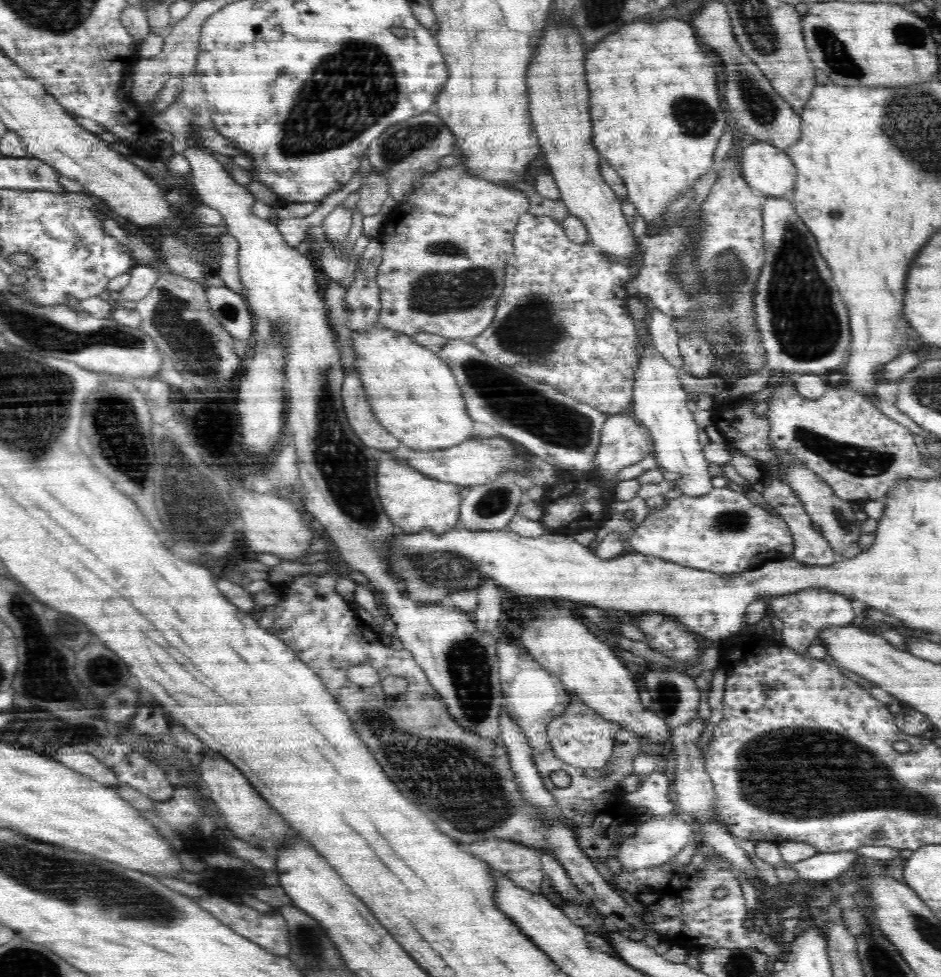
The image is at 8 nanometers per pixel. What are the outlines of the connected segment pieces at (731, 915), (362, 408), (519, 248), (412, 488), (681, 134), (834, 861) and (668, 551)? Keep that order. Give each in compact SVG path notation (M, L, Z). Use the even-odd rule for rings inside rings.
M706 862L698 870L686 868L664 868L652 865L650 868L640 868L640 872L622 872L614 884L624 888L644 906L643 924L646 930L658 932L664 941L686 950L698 950L700 946L711 948L753 948L762 951L767 956L780 956L782 948L778 942L772 940L770 934L756 934L744 930L744 919L747 918L746 902L742 896L742 888L732 872L722 870L716 862ZM717 889L726 890L720 900L713 896ZM662 916L669 916L670 920L662 920Z
M354 369L346 373L342 384L342 399L343 410L346 413L347 422L350 422L351 430L358 434L358 438L366 446L394 452L394 448L398 446L398 438L394 438L390 432L386 432L380 426L380 422L370 412L366 394L362 390L362 379Z
M530 213L521 216L517 224L516 232L513 238L514 252L508 259L505 273L505 288L496 307L495 317L490 327L482 332L479 336L469 337L465 341L468 344L476 345L482 352L498 360L506 366L512 367L516 372L522 372L522 376L533 377L534 380L544 381L546 384L552 384L560 392L572 396L574 400L580 401L586 405L593 406L594 409L600 410L604 415L611 416L612 413L627 413L633 409L634 399L634 374L638 365L638 354L635 348L638 345L639 331L637 322L629 313L629 303L631 298L627 293L629 280L634 278L636 272L639 272L643 266L643 252L639 249L636 252L636 258L630 261L630 266L624 266L618 262L611 262L602 255L601 251L594 247L593 244L575 244L572 242L564 231L562 224L550 218L549 216L535 217Z
M384 454L378 462L377 491L384 512L406 534L430 530L433 534L442 536L459 527L459 508L462 500L460 486L422 475L405 464L402 466L399 460L390 460L390 454Z
M650 14L640 18L644 18L644 20L642 22L640 20L634 20L632 24L628 22L616 34L610 34L604 42L600 42L596 46L596 50L592 50L592 52L590 52L590 49L587 50L585 67L587 90L589 91L589 113L593 128L594 148L597 149L600 156L622 177L627 190L627 199L635 206L637 214L643 216L648 228L658 228L665 220L664 227L661 229L664 230L667 226L666 222L669 222L668 217L665 218L662 215L666 212L666 208L673 202L676 202L676 200L680 200L683 196L693 196L695 194L694 182L712 170L712 166L714 166L714 154L716 154L716 148L718 148L718 140L722 138L722 134L728 129L728 121L726 120L726 113L722 111L722 102L718 95L715 63L712 61L712 58L709 58L704 53L704 49L700 47L701 44L698 44L699 40L696 40L693 26L688 21L684 22L675 18L653 20Z
M850 850L818 853L816 856L801 860L792 866L802 881L807 883L838 882L845 877L844 871L860 861L858 853Z
M727 486L713 487L710 492L702 496L681 495L675 499L668 499L667 504L656 512L651 512L641 522L631 535L628 536L630 548L648 556L657 556L676 564L686 565L688 568L710 569L718 573L734 573L758 567L765 560L776 558L778 554L790 554L794 548L793 533L789 525L784 524L784 517L772 516L760 506L748 502L742 494L730 490Z

